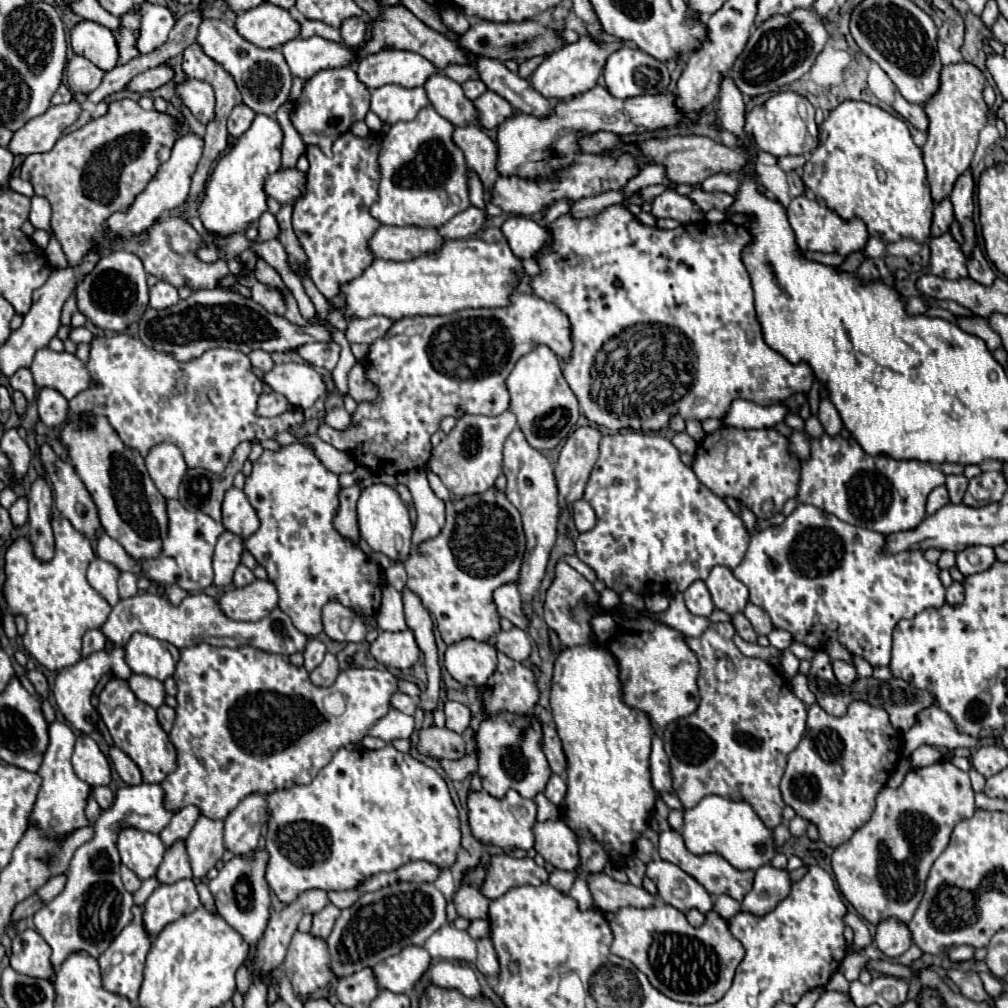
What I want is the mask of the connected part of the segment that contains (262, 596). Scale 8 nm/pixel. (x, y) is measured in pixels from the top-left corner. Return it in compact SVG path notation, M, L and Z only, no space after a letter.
M256 579L242 589L224 593L218 605L232 621L258 621L278 605L278 591L274 583Z

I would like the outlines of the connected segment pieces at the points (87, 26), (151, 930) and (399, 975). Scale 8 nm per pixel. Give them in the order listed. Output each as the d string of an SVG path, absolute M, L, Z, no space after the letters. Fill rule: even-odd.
M80 21L70 33L70 45L76 55L84 55L102 71L110 71L118 63L114 33L96 21Z
M182 879L172 885L160 885L144 905L144 929L150 937L156 937L168 923L176 921L184 913L194 911L196 907L200 907L200 899L192 879Z
M406 947L398 955L384 959L374 967L374 977L378 989L388 989L396 995L406 993L428 969L430 955L424 947Z

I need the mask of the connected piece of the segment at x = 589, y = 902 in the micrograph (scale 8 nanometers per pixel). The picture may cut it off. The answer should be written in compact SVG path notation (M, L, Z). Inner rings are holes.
M582 875L576 877L576 881L574 881L572 889L570 889L570 897L574 897L582 909L592 909L594 907L594 897L592 897L590 887L588 887L588 883L586 883L586 879Z

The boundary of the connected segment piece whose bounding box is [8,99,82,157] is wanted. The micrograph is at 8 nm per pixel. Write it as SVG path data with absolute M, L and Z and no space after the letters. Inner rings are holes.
M74 99L68 105L48 107L44 115L34 117L14 133L14 137L8 143L8 149L14 155L22 155L22 157L50 151L60 139L62 127L72 125L78 119L80 111L82 111L82 105Z

